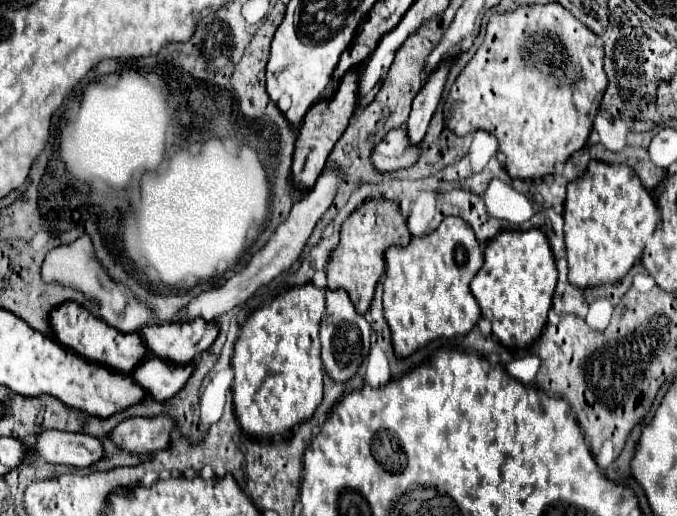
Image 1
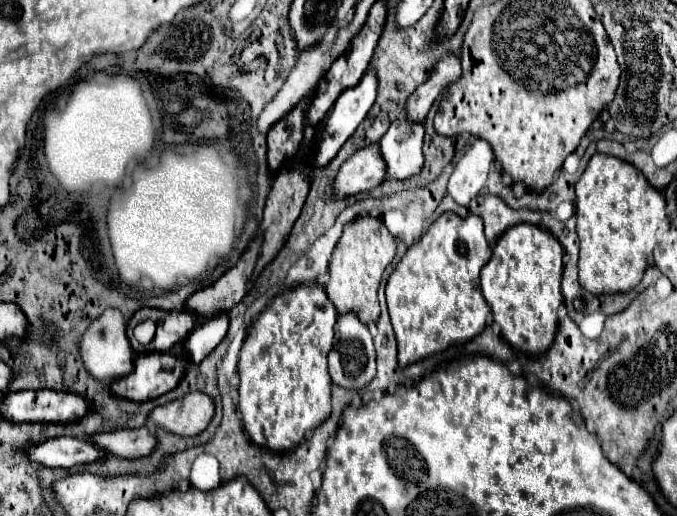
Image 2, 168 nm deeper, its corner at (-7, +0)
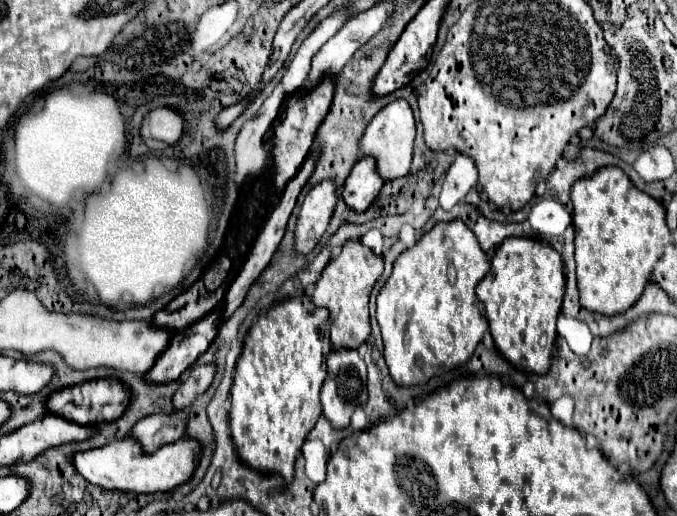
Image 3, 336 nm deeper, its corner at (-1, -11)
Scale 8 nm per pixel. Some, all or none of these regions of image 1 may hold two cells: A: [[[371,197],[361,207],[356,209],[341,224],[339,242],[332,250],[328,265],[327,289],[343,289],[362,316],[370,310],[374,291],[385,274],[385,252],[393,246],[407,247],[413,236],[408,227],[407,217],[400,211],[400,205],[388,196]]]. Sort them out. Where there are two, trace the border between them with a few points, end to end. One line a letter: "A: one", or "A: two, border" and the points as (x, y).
A: one

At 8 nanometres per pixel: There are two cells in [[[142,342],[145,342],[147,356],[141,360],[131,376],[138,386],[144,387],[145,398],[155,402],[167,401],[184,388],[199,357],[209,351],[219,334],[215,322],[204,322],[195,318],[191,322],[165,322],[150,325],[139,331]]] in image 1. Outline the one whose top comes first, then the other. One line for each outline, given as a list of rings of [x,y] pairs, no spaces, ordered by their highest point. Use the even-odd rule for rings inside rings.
[[[195,318],[191,322],[165,322],[159,325],[150,325],[139,331],[142,342],[145,342],[147,356],[161,358],[161,361],[172,365],[191,365],[199,357],[209,351],[212,343],[219,334],[215,322],[204,322],[203,318]]]
[[[145,356],[131,376],[138,386],[144,387],[147,400],[163,402],[184,388],[194,367],[195,362],[178,366],[161,361],[161,358]]]

